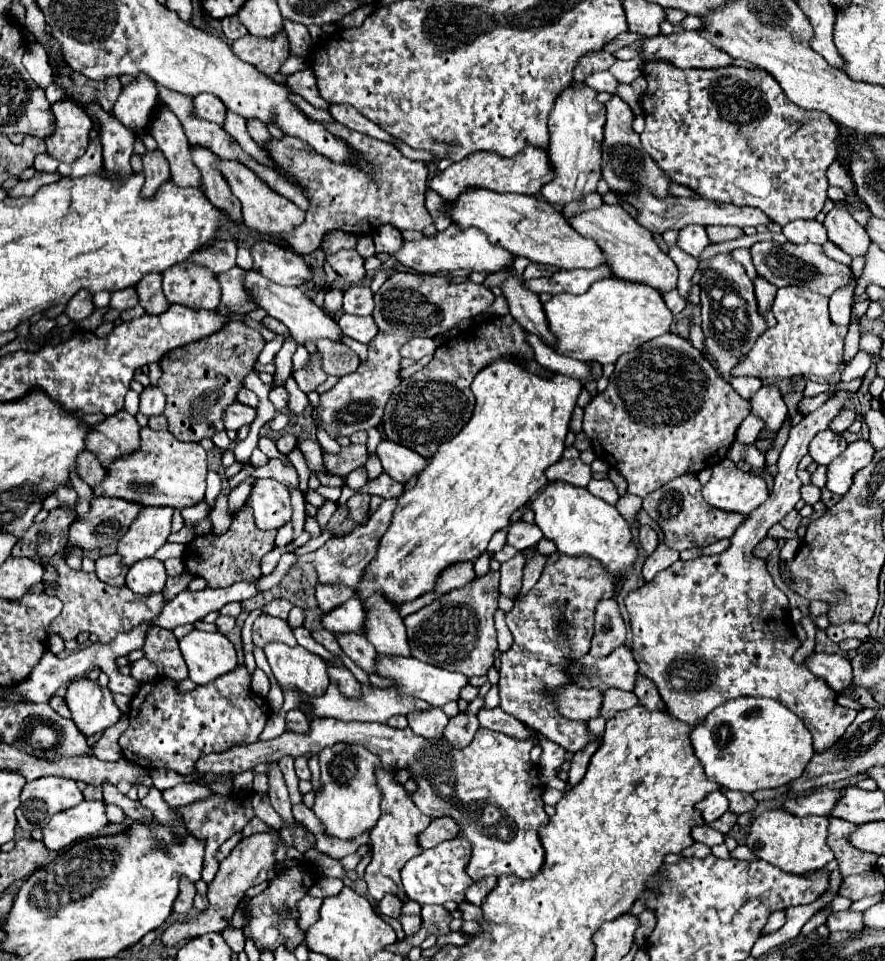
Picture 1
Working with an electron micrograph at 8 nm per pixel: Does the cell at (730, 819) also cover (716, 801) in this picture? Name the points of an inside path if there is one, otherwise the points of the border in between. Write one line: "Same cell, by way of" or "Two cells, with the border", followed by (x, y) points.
Two cells, with the border (709, 824), (716, 821), (716, 819), (720, 819), (720, 817), (722, 817), (722, 815), (725, 815), (729, 810)

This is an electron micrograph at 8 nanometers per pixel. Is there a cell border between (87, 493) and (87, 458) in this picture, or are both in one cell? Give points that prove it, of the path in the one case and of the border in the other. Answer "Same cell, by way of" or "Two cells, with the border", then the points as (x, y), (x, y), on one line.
Two cells, with the border (77, 472), (77, 474), (94, 490)

